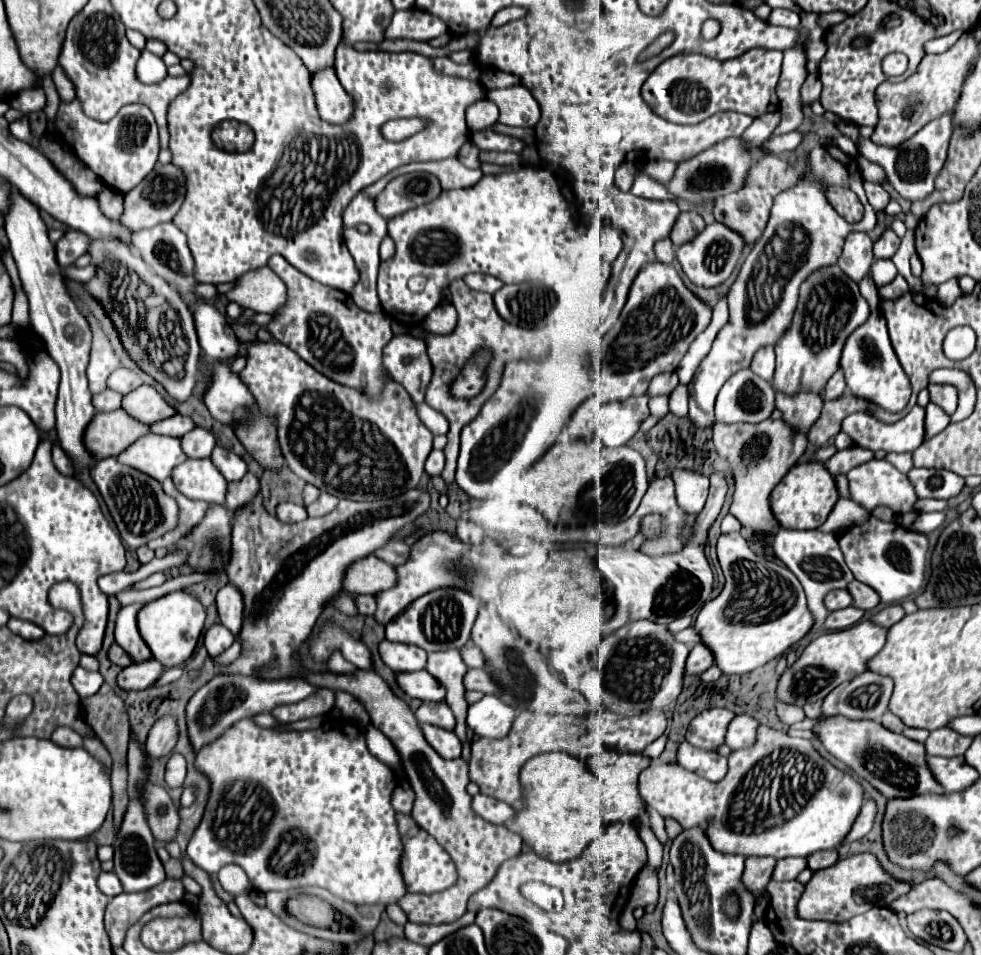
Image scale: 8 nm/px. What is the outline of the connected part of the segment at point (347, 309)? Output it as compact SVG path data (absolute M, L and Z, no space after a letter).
M275 254L267 264L287 286L287 302L281 312L275 312L267 330L275 340L297 352L307 364L327 378L359 388L371 396L377 396L385 384L381 352L393 338L391 318L385 312L369 314L353 304L349 294L315 282L303 272L295 270L283 256Z

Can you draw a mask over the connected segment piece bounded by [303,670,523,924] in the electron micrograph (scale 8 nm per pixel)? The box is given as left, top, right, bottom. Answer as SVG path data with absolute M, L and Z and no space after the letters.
M321 670L321 672L305 674L303 678L309 680L311 684L317 684L319 688L349 692L365 706L367 714L371 716L371 724L379 728L393 742L393 746L397 748L397 754L401 756L403 770L415 792L415 802L411 810L413 820L449 852L449 856L453 858L457 866L459 880L455 886L447 888L445 892L427 894L427 896L405 894L397 902L401 910L407 914L407 920L417 922L417 924L449 924L453 920L459 920L467 910L469 896L485 888L493 880L497 868L505 860L521 852L521 844L523 844L521 836L513 834L505 826L489 824L473 814L473 810L469 808L471 796L465 790L469 784L467 762L463 758L457 758L457 760L441 758L421 734L421 726L417 724L409 706L391 692L387 682L379 674L375 674L373 670L369 672L357 670L351 676L351 674L333 674L329 670Z

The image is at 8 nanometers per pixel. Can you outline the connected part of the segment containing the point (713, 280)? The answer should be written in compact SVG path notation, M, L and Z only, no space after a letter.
M713 222L711 226L707 226L701 234L697 234L691 242L683 244L677 250L677 260L685 272L685 276L695 284L695 286L705 286L705 288L713 288L723 284L733 268L737 266L737 260L743 252L743 238L739 234L735 234L733 230L725 228L719 222Z

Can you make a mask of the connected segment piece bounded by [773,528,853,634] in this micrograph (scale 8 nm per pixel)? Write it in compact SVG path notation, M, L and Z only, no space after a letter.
M781 528L773 540L773 552L777 550L777 558L799 578L799 582L805 588L809 610L813 614L813 628L809 634L815 634L823 628L823 620L829 614L823 606L823 598L831 590L847 588L847 584L853 580L853 574L849 572L841 548L837 544L837 538L833 534L823 534L819 530L785 530Z

